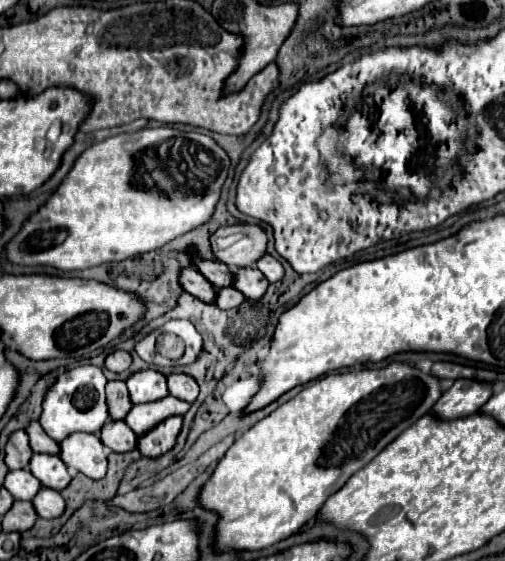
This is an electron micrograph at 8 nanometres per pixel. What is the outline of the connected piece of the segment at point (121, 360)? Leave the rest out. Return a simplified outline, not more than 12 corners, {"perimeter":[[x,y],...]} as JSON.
{"perimeter":[[117,350],[105,358],[105,368],[125,372],[131,354]]}

